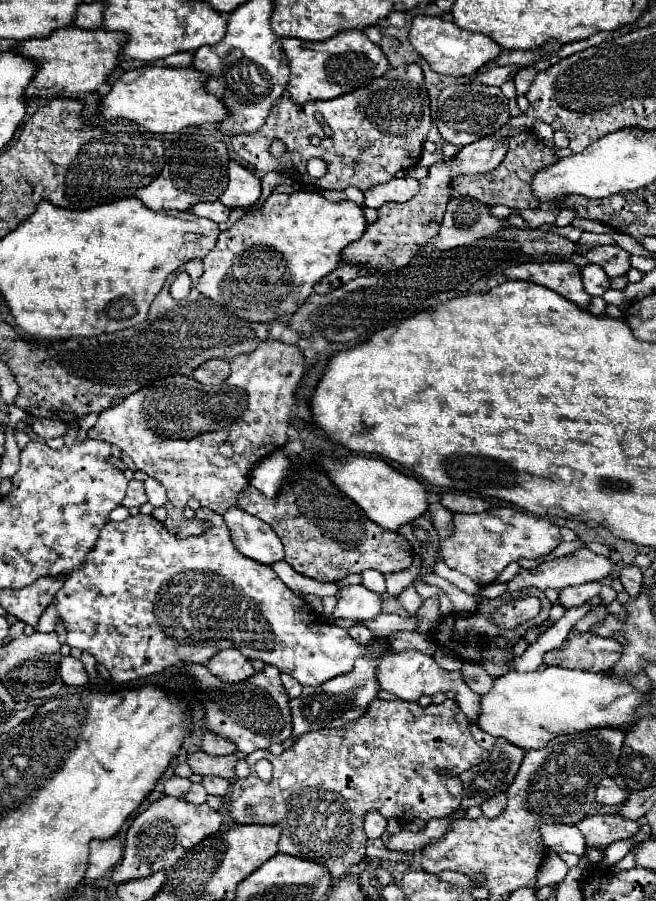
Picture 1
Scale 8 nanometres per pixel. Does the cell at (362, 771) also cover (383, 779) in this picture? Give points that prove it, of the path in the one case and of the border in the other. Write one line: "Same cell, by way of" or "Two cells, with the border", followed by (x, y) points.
Same cell, by way of (373, 774)

